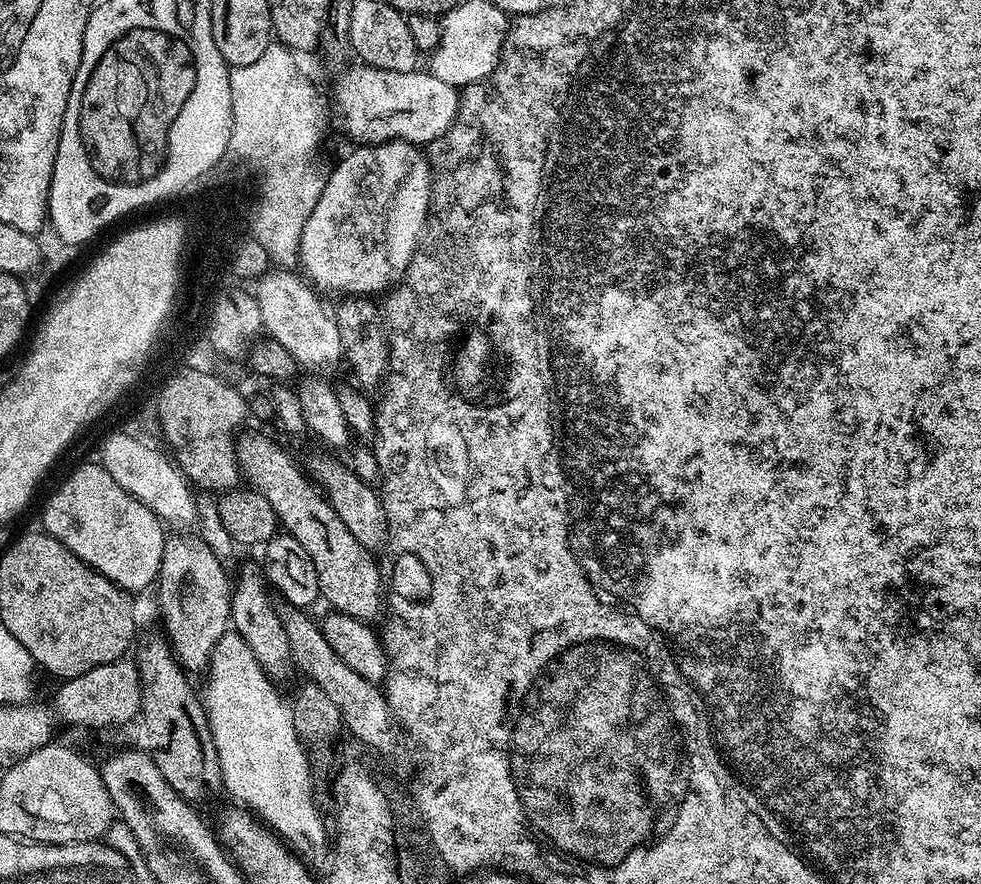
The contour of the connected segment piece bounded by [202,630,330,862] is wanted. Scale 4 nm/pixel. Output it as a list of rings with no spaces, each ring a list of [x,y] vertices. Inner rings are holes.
[[[229,630],[227,632],[222,633],[220,635],[220,641],[216,643],[212,647],[212,655],[209,656],[208,658],[208,666],[206,669],[206,677],[208,676],[208,685],[205,686],[204,692],[202,688],[202,699],[204,701],[204,713],[208,716],[208,725],[210,726],[210,734],[212,735],[212,741],[214,742],[214,746],[216,747],[216,753],[218,754],[218,762],[220,763],[220,783],[222,785],[223,791],[225,793],[229,792],[230,795],[233,796],[234,799],[237,800],[238,803],[237,805],[243,806],[247,811],[251,812],[253,816],[256,817],[257,820],[260,821],[261,824],[267,824],[269,828],[272,829],[273,832],[276,833],[277,836],[280,837],[281,840],[284,841],[285,844],[288,845],[289,848],[292,849],[293,852],[299,854],[305,861],[308,862],[313,862],[312,860],[316,860],[319,858],[320,855],[323,854],[324,851],[327,853],[330,848],[330,832],[328,829],[328,832],[326,829],[324,829],[324,820],[322,817],[320,817],[320,812],[318,809],[316,809],[316,800],[314,797],[312,797],[312,766],[314,767],[313,761],[310,759],[309,753],[306,751],[305,744],[301,740],[300,736],[298,733],[295,732],[294,728],[294,718],[292,717],[292,705],[289,703],[288,700],[280,700],[280,692],[277,687],[277,685],[274,683],[272,677],[267,676],[265,672],[262,670],[262,666],[258,662],[258,658],[254,658],[254,654],[250,650],[250,646],[246,646],[246,642],[244,639],[242,639],[241,636],[239,636],[238,633],[236,633],[235,630]]]

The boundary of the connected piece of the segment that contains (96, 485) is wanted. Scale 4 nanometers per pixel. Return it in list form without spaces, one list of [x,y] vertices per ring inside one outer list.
[[[99,463],[84,464],[65,478],[64,485],[49,498],[44,508],[42,528],[55,540],[62,542],[66,550],[82,558],[82,562],[98,570],[98,574],[110,578],[110,582],[114,582],[124,592],[137,594],[151,584],[153,587],[160,579],[162,550],[166,539],[165,525],[145,504],[138,502],[138,498],[126,494],[126,490],[122,490]]]

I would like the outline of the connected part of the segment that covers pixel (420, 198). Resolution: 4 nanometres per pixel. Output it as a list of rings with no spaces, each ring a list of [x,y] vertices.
[[[391,140],[381,144],[365,144],[353,147],[349,156],[344,156],[336,164],[336,169],[327,173],[324,189],[318,204],[310,213],[310,218],[302,229],[301,248],[299,254],[299,271],[304,280],[315,289],[317,293],[337,292],[340,298],[372,298],[375,292],[387,293],[399,284],[404,276],[404,271],[410,266],[414,254],[422,243],[422,237],[426,232],[426,225],[432,206],[432,165],[429,164],[427,155],[417,145],[407,144],[405,140]]]

